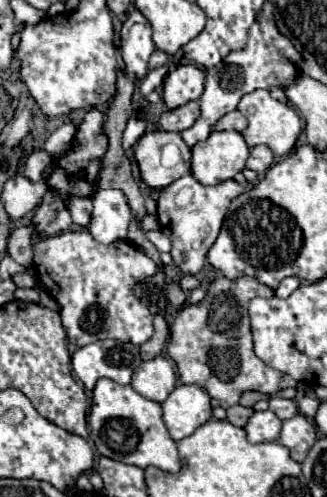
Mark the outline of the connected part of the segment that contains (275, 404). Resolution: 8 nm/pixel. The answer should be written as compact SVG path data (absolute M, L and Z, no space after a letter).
M270 397L270 411L274 411L282 421L298 415L298 407L296 401L292 399L282 399L282 397Z

